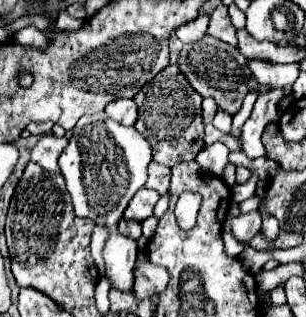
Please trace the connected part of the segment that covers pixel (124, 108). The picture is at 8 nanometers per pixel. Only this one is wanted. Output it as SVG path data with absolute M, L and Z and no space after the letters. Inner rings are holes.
M119 99L119 101L111 101L111 105L107 105L105 115L111 117L113 121L123 121L123 125L135 125L137 121L137 105L133 99Z

